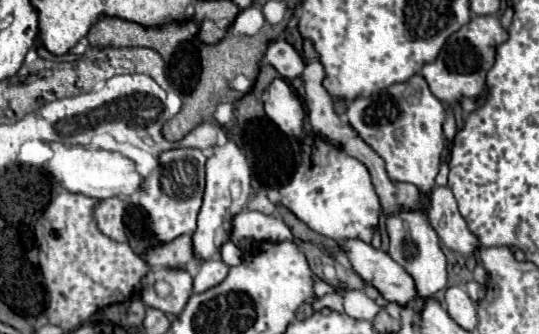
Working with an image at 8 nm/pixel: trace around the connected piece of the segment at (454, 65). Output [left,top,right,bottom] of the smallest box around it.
[422,16,508,108]

